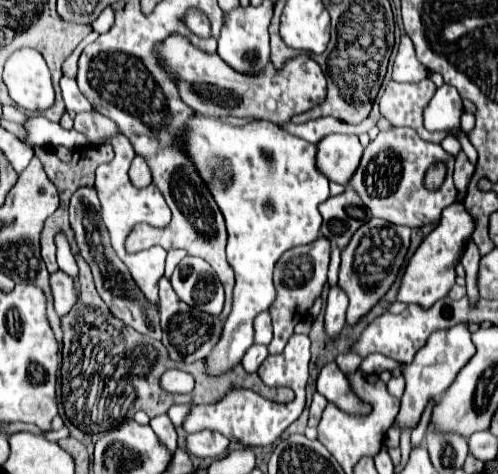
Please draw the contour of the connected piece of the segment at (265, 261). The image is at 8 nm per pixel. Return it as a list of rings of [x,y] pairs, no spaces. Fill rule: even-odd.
[[[196,115],[180,133],[182,149],[204,177],[228,229],[226,255],[234,269],[234,301],[222,337],[204,359],[204,373],[218,377],[234,369],[254,341],[254,317],[274,301],[272,271],[280,255],[296,245],[312,243],[322,225],[318,205],[330,197],[328,179],[314,167],[314,145],[286,133],[270,121],[230,125]]]

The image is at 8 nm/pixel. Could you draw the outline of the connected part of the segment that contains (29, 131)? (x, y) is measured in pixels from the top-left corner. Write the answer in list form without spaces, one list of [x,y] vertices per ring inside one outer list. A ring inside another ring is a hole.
[[[30,115],[24,123],[22,123],[26,135],[22,139],[22,143],[30,145],[30,147],[36,147],[36,145],[48,145],[48,147],[58,147],[58,145],[64,145],[64,147],[74,147],[74,145],[88,145],[86,137],[80,135],[78,131],[66,131],[62,129],[58,123],[52,123],[48,121],[46,117],[42,115]]]

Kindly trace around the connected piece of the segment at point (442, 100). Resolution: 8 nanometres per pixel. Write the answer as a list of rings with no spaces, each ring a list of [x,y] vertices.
[[[442,85],[436,89],[432,101],[424,109],[424,127],[428,131],[448,131],[456,133],[456,139],[462,143],[462,151],[468,155],[472,163],[476,163],[476,149],[466,139],[466,133],[460,129],[460,117],[464,113],[462,99],[458,91],[450,85]]]

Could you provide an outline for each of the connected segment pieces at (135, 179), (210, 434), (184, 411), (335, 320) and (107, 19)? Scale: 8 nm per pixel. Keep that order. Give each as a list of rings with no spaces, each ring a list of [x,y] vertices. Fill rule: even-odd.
[[[134,157],[132,167],[130,167],[130,181],[134,183],[134,187],[148,187],[152,183],[150,169],[146,161],[142,161],[142,157]]]
[[[200,431],[200,433],[192,433],[188,435],[188,451],[196,457],[220,457],[226,447],[228,447],[228,439],[222,433],[216,431]]]
[[[174,405],[174,407],[168,411],[168,417],[172,419],[172,423],[174,423],[176,427],[182,427],[184,417],[190,413],[190,407],[192,407],[192,405]]]
[[[340,285],[330,287],[328,305],[326,305],[326,323],[324,323],[328,337],[336,337],[342,331],[344,317],[346,317],[346,307],[348,307],[348,297],[340,289]]]
[[[106,7],[100,13],[100,17],[96,17],[96,21],[92,23],[92,29],[98,33],[106,33],[106,31],[110,31],[112,25],[114,25],[114,11],[110,7]]]

